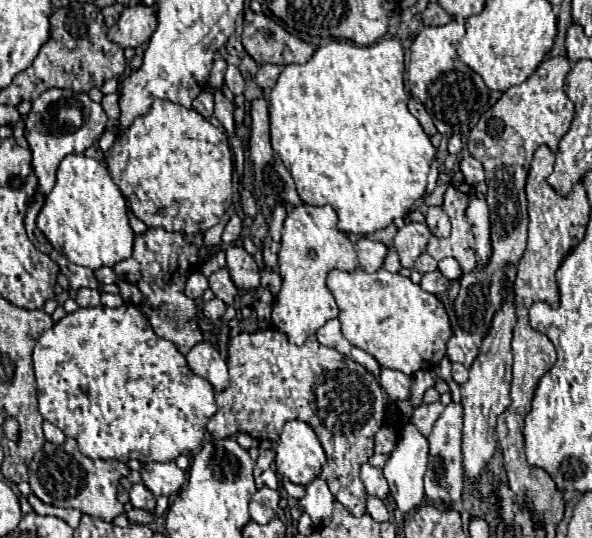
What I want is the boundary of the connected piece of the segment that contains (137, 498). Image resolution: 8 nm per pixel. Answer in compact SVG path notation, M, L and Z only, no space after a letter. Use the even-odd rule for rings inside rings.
M133 484L129 496L131 496L131 504L135 508L143 508L143 510L149 510L149 512L155 510L155 496L143 484Z

